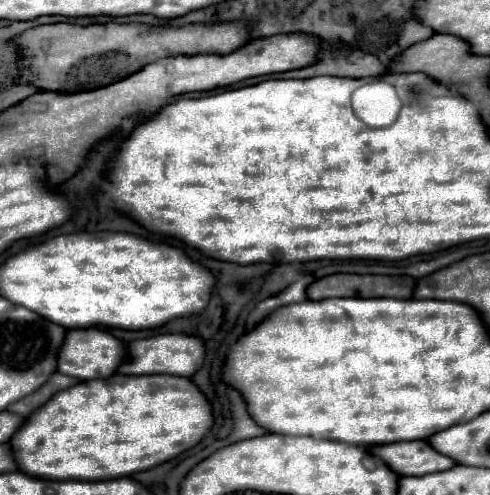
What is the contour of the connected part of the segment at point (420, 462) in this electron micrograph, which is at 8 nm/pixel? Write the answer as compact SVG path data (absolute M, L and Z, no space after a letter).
M425 441L375 445L369 449L369 453L379 457L399 477L427 475L427 473L435 473L435 471L445 471L447 467L455 467L453 459L437 453Z

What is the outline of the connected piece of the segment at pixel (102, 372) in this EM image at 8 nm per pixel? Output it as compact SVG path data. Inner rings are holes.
M69 329L59 353L57 353L57 371L63 375L77 377L81 381L101 379L115 373L115 367L123 361L123 341L115 339L111 333L101 329Z

